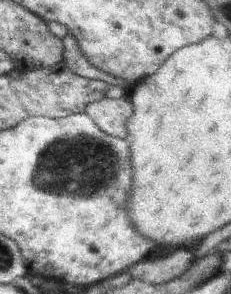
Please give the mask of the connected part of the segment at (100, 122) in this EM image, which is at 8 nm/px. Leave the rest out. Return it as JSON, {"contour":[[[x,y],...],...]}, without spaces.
{"contour":[[[124,96],[121,99],[103,97],[99,101],[90,103],[85,113],[92,118],[102,132],[118,138],[128,138],[126,122],[133,114],[133,102],[130,96]]]}

